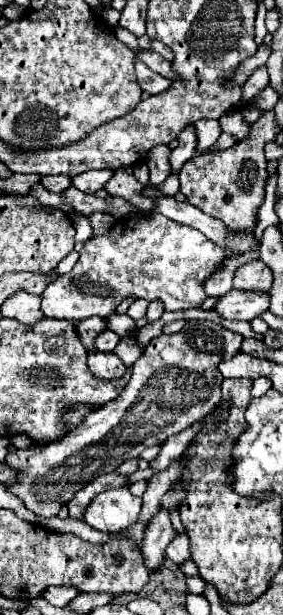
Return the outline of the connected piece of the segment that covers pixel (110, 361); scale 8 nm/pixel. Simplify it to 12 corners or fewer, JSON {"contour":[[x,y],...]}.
{"contour":[[89,353],[91,373],[101,381],[127,371],[115,353]]}

